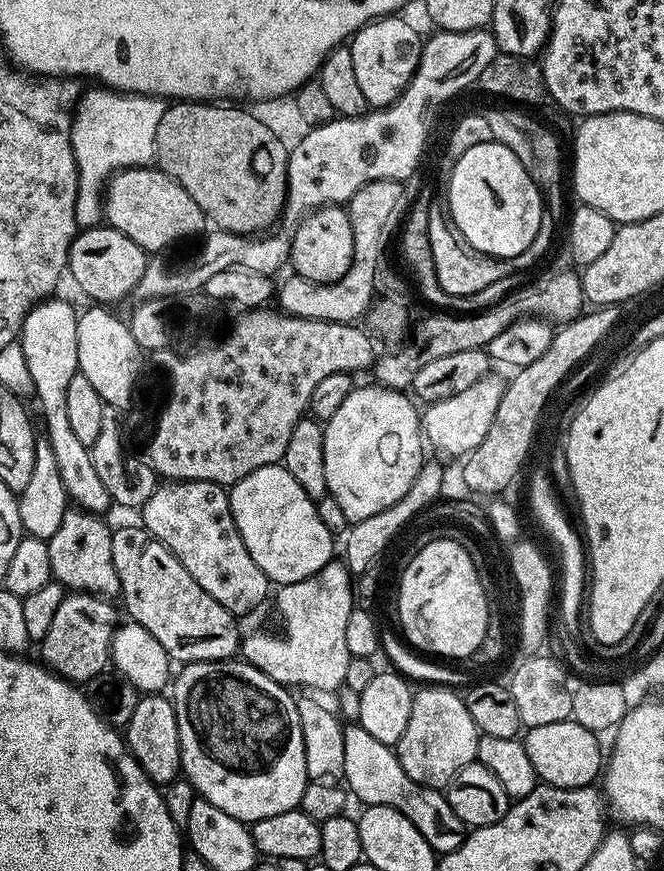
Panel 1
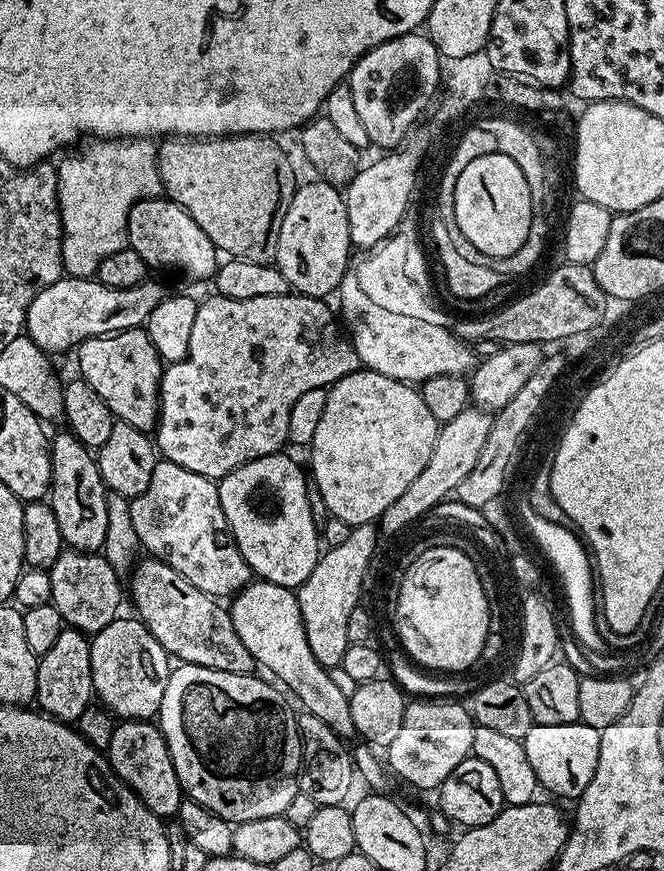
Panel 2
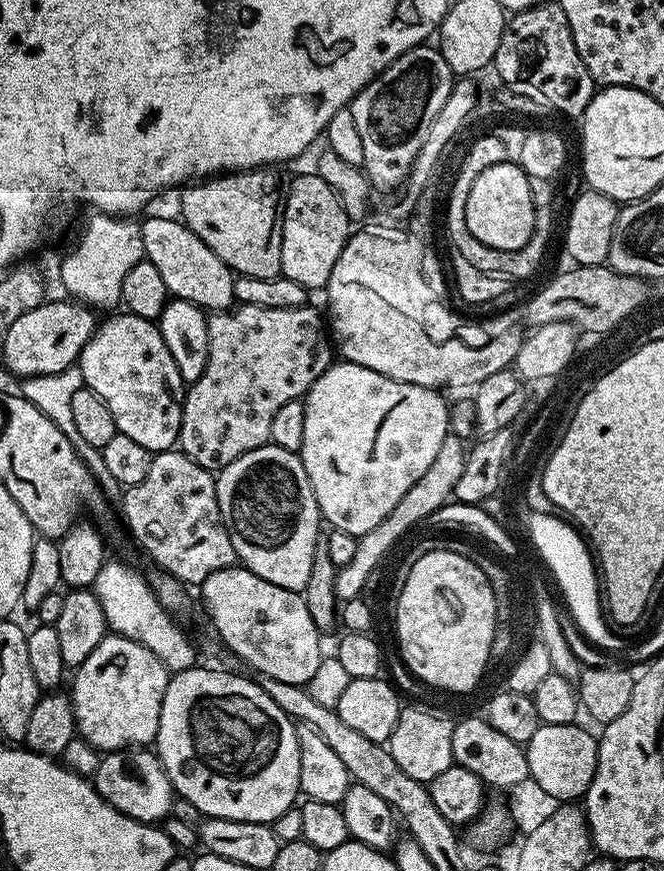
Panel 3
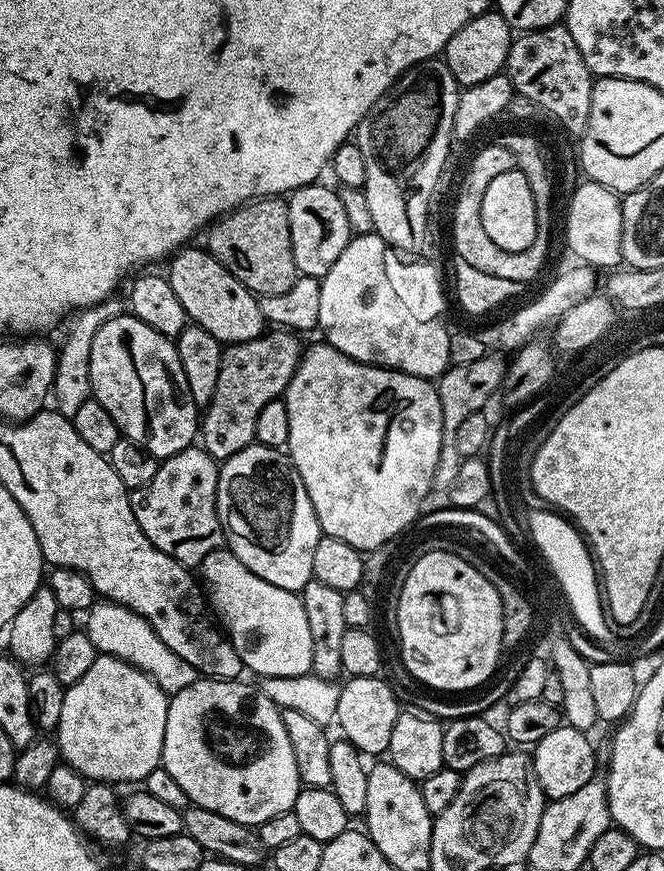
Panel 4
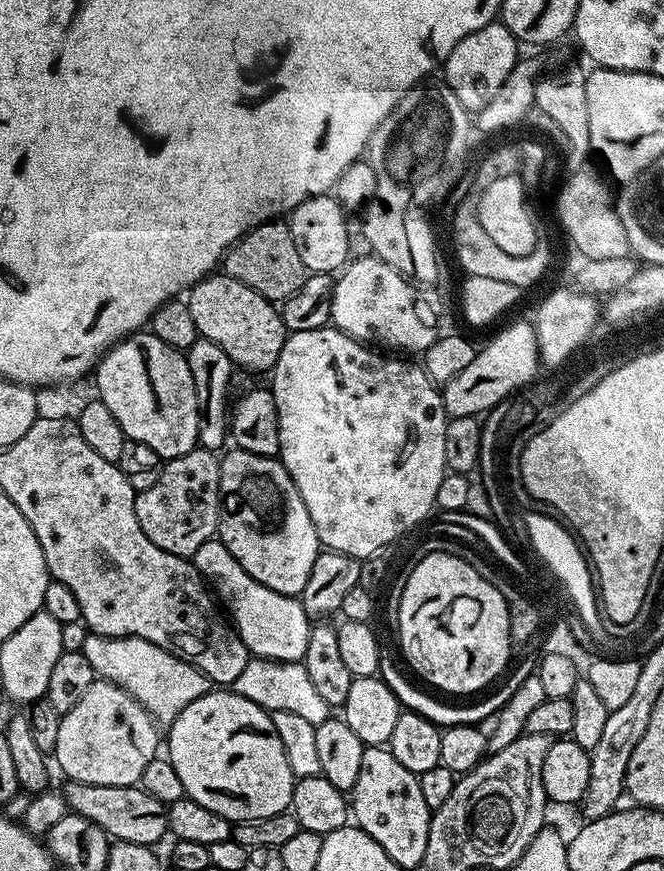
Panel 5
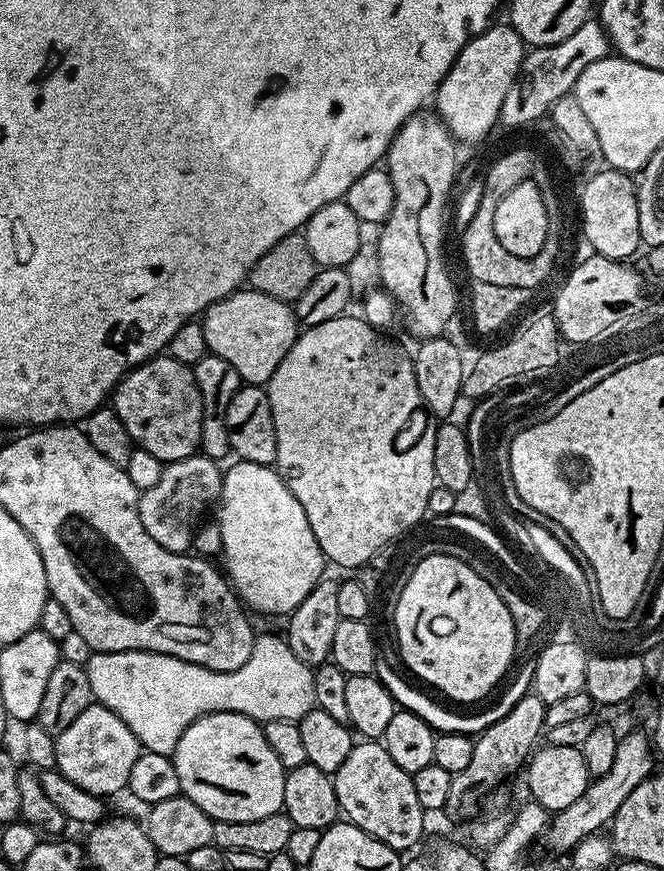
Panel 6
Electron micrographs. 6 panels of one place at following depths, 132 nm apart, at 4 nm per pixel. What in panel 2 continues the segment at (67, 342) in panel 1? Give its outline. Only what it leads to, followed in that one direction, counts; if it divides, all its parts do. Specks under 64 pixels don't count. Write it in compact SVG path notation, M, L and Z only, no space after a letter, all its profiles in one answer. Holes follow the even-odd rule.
M61 430L57 436L51 437L48 453L52 455L52 478L50 503L54 510L54 518L58 518L58 530L62 530L62 538L69 549L77 552L99 553L106 542L106 510L108 509L108 492L104 479L96 465L96 457L73 432Z

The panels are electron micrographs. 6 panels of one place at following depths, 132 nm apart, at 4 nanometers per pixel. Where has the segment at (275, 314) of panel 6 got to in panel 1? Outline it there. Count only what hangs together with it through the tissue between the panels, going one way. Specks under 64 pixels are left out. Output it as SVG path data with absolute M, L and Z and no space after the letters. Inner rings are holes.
M156 166L119 169L109 180L104 193L103 219L129 236L148 254L160 254L163 248L170 247L183 236L192 236L200 231L203 233L206 225L204 211L198 202L194 202L194 198L190 198L190 194L186 194L186 190L178 186L174 178Z

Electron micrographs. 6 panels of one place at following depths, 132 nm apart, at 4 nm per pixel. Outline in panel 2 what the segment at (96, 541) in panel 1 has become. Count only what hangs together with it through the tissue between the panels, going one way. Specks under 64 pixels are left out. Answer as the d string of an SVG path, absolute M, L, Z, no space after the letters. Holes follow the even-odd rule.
M65 550L47 569L52 587L52 604L62 614L65 625L85 634L95 634L106 630L110 622L121 615L120 580L121 575L102 554Z

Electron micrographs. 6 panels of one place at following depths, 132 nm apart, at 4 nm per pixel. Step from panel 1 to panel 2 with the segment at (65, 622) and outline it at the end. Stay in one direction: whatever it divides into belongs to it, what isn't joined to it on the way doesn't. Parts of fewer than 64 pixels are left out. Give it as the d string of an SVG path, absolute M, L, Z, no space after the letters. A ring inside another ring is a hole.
M65 627L58 634L54 646L38 657L38 682L36 683L35 707L45 716L72 724L93 703L92 671L90 670L89 637L76 628Z

